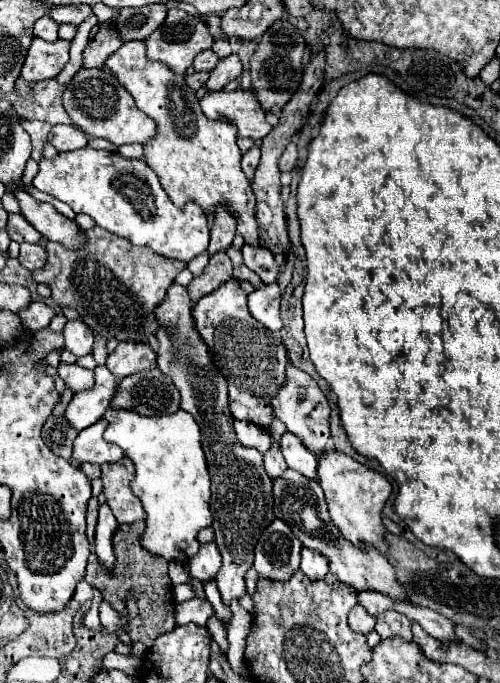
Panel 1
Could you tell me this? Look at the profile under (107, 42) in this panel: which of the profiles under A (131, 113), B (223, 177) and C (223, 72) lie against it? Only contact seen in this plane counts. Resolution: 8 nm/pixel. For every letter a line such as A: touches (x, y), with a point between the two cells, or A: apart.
A: touches (92, 67)
B: touches (112, 53)
C: apart

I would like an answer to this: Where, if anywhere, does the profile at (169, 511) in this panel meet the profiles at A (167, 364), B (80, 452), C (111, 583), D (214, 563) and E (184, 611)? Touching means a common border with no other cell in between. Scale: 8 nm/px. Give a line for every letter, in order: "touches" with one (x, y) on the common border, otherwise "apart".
A: touches (205, 460)
B: touches (110, 441)
C: touches (145, 550)
D: touches (194, 555)
E: apart

